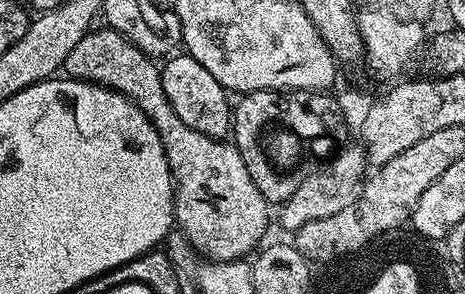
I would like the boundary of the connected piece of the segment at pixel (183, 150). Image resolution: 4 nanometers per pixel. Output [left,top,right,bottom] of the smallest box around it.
[63,26,268,263]

